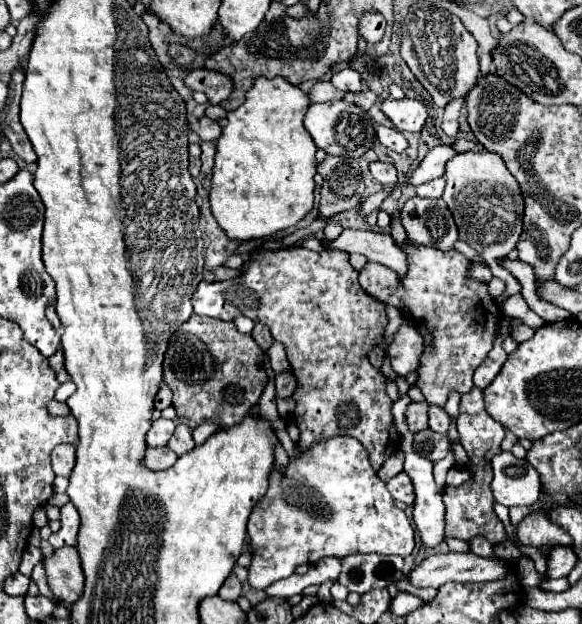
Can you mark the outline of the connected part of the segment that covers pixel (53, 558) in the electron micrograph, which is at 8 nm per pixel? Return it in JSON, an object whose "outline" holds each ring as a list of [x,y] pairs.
{"outline":[[[63,546],[43,560],[49,588],[61,602],[73,604],[83,594],[83,570],[75,546]]]}

